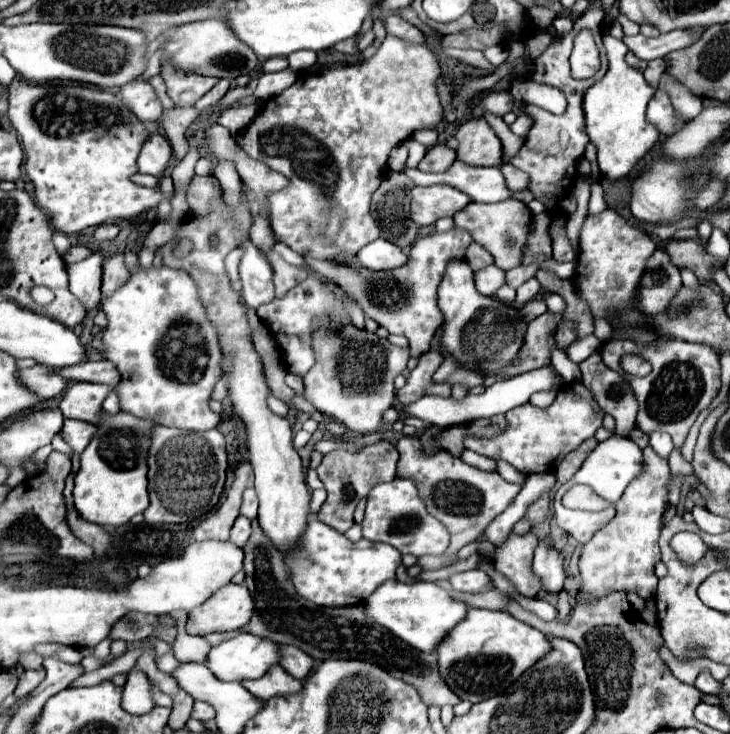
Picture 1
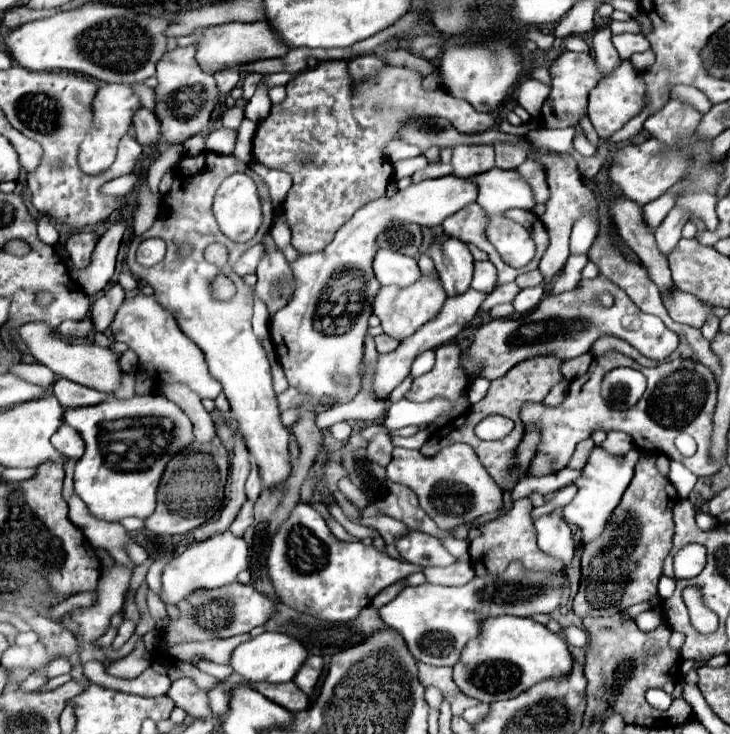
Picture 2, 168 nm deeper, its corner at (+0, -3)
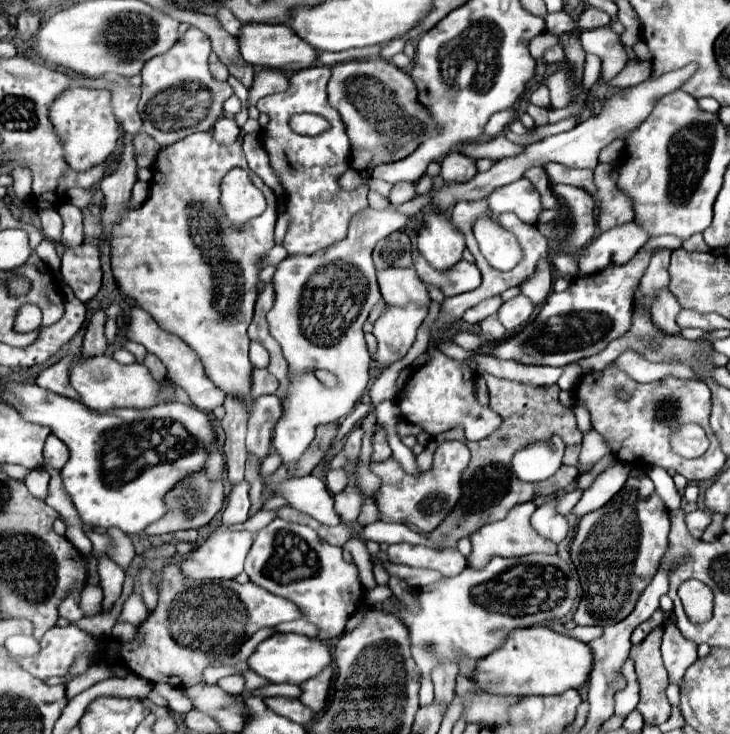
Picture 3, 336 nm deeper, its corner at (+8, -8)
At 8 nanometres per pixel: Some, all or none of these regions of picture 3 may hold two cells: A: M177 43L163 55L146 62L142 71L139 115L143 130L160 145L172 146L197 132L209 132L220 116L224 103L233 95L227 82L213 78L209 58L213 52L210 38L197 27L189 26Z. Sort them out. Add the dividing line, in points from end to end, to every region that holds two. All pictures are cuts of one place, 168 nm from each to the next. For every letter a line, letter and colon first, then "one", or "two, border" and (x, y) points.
A: one

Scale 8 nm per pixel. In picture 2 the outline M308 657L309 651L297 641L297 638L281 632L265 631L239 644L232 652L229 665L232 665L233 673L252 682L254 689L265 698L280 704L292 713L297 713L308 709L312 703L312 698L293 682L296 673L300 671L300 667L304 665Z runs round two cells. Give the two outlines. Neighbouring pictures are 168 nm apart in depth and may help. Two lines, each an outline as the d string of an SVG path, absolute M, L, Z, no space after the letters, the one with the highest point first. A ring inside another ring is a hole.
M265 631L255 638L239 644L232 652L231 661L233 673L248 679L253 684L259 682L283 683L291 682L300 667L309 657L309 651L305 649L297 638L281 632Z
M293 681L283 683L259 682L255 683L253 687L265 698L280 704L292 713L303 712L312 703L312 698L300 690Z

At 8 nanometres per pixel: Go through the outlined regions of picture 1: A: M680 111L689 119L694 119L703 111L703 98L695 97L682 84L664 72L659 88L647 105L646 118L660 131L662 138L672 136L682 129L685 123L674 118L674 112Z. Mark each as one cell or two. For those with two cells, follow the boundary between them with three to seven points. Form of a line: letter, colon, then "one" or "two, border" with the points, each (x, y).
A: two, border (659, 88), (662, 87), (667, 92), (675, 110)

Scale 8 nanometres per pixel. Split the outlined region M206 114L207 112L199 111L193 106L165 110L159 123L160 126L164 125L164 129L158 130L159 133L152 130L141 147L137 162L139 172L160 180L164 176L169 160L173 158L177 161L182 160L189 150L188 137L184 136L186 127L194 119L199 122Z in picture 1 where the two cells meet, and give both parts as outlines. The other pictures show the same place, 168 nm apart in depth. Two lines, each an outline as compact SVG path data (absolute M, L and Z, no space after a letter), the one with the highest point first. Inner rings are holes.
M196 107L188 108L174 108L172 110L165 110L160 118L160 126L164 125L164 129L161 128L162 133L167 136L169 143L173 150L173 158L179 161L186 156L186 152L189 150L187 144L187 135L184 136L186 127L196 120L199 122L207 112L199 111Z
M152 130L151 135L141 147L138 157L138 170L147 175L152 175L157 179L164 176L164 171L168 167L168 162L173 159L173 150L169 139L162 131Z

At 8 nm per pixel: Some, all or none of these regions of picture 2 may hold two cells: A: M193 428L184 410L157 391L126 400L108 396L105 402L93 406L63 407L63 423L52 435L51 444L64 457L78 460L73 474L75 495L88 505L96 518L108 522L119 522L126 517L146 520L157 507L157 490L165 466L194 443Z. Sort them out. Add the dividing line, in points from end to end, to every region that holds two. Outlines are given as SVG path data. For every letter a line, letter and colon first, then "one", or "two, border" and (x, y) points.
A: two, border (63, 423), (67, 423), (84, 442), (84, 451), (77, 459)

